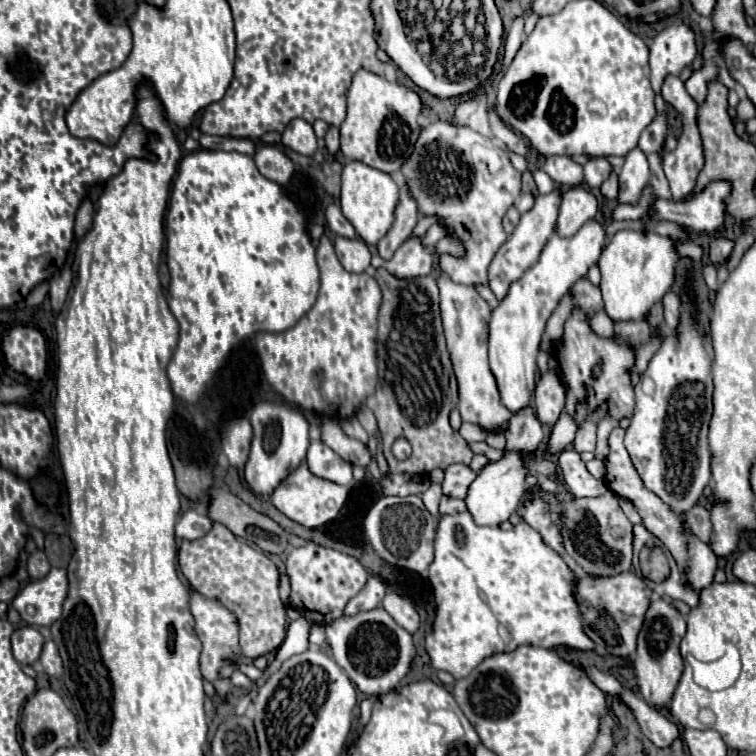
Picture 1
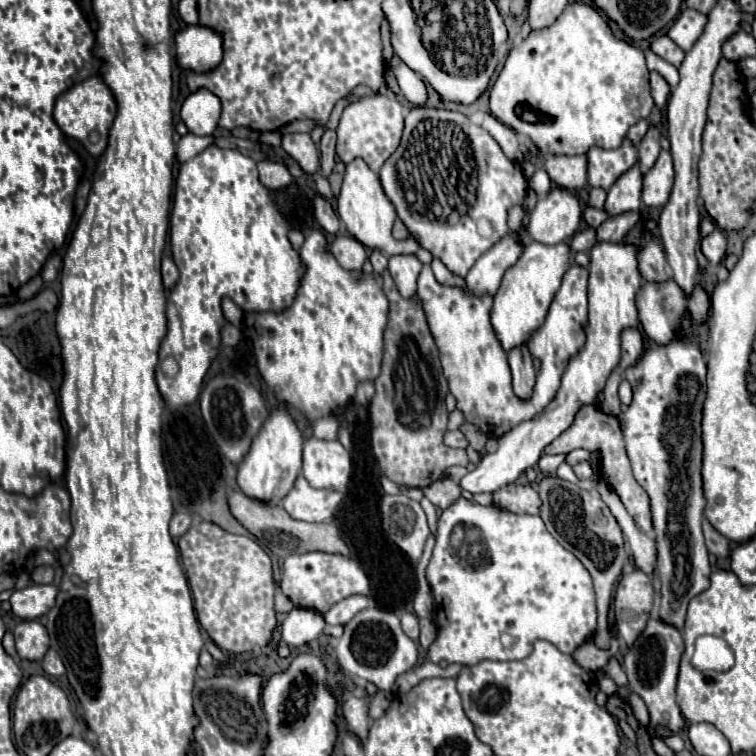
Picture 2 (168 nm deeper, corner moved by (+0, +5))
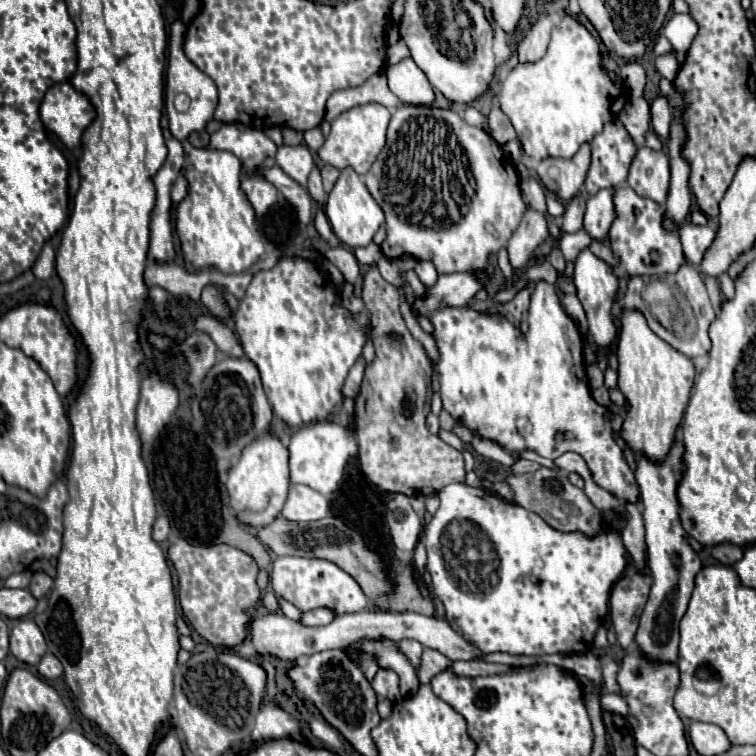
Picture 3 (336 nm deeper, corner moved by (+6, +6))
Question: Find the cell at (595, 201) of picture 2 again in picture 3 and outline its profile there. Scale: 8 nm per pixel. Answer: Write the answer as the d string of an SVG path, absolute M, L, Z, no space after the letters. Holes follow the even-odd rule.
M577 194L569 204L563 214L563 232L577 232L583 228L583 216L585 216L585 204L587 196Z

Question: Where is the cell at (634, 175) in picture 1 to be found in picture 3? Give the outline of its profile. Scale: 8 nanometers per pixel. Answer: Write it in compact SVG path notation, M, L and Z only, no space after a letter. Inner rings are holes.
M605 188L599 190L595 196L589 196L583 220L583 228L589 236L593 236L595 240L605 240L615 218L617 212L613 206L613 188Z

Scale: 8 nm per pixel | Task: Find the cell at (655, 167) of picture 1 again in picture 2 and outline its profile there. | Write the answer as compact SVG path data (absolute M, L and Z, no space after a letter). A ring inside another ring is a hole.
M649 127L647 133L643 135L643 139L639 141L639 159L641 159L641 171L647 171L653 167L653 163L657 161L657 155L661 151L659 145L659 137L661 137L661 129L659 127Z

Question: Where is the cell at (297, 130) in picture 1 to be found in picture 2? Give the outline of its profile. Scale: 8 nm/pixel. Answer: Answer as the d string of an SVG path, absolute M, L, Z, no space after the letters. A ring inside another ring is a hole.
M309 133L283 135L281 147L285 149L285 153L289 153L299 163L303 173L307 173L307 175L317 173L317 169L319 169L319 151L317 151L315 143L311 141Z

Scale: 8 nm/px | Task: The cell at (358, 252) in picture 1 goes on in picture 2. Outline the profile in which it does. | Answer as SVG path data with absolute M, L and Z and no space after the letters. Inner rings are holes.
M339 235L331 243L331 253L337 259L337 263L347 271L359 271L367 261L365 247L355 237L349 235Z

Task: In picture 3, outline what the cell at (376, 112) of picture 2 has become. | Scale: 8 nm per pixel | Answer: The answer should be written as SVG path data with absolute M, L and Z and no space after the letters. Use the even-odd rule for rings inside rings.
M375 102L355 106L347 112L343 112L337 120L331 122L331 132L325 140L325 144L319 148L319 158L325 164L331 164L339 170L349 166L349 168L355 168L355 172L359 172L361 176L365 176L385 146L385 132L389 126L389 118L391 118L389 110Z

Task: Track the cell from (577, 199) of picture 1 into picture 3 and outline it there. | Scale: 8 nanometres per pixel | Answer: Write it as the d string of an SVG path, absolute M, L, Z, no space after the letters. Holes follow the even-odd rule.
M527 208L519 228L513 232L511 240L507 242L509 260L513 268L523 268L535 250L549 240L549 218L533 208Z

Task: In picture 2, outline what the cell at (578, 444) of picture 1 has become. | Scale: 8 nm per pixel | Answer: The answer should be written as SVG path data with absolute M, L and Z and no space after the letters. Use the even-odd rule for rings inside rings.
M543 455L543 457L539 459L537 467L539 467L539 471L543 471L543 473L553 473L563 461L565 461L565 455Z

